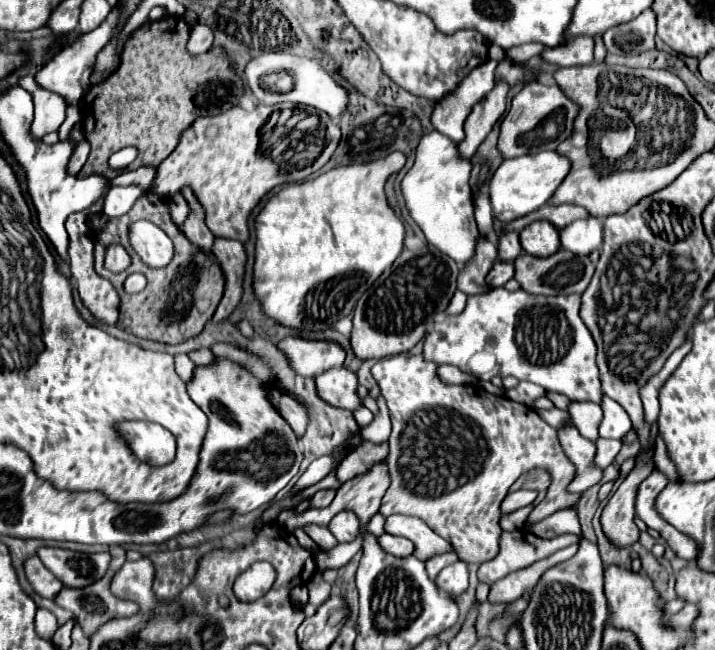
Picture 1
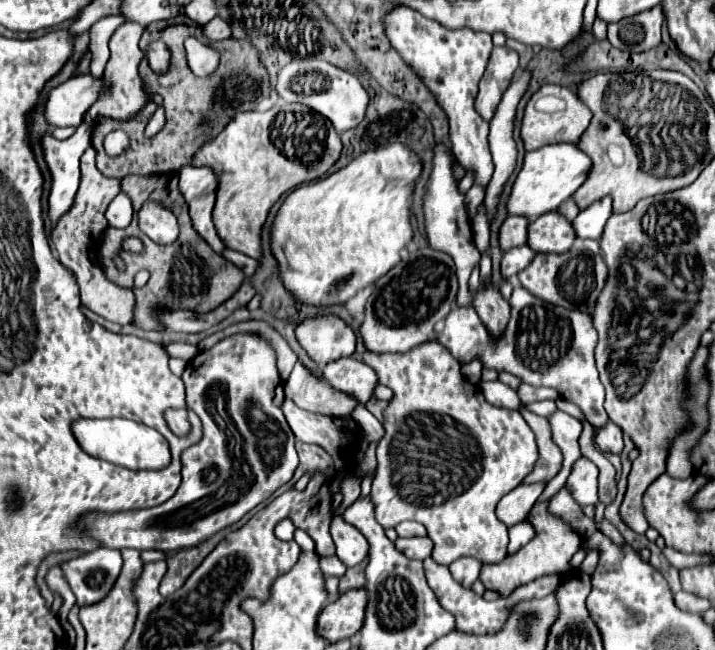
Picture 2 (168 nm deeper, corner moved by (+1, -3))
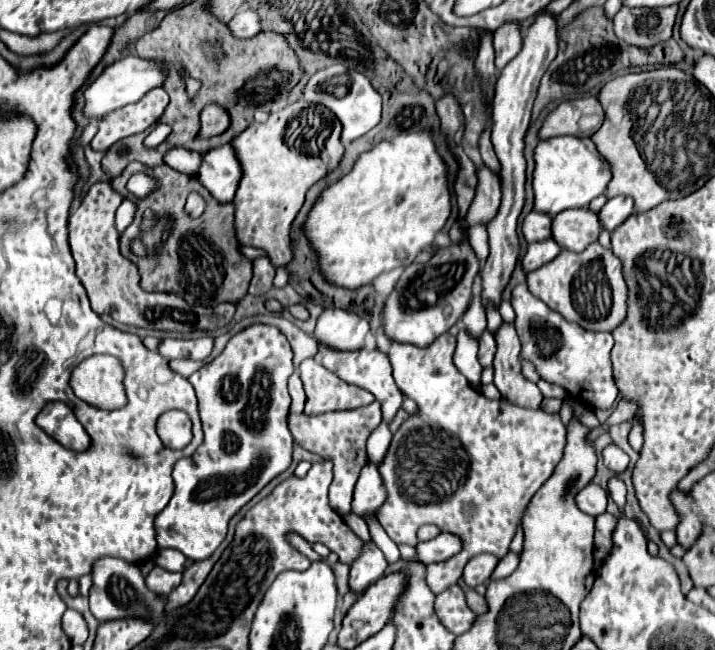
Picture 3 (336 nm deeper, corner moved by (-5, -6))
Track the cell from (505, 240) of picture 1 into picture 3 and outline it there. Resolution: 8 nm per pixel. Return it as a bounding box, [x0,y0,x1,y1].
[521,212,551,244]

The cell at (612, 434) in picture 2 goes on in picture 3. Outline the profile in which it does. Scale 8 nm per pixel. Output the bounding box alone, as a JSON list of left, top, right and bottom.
[603,444,629,472]

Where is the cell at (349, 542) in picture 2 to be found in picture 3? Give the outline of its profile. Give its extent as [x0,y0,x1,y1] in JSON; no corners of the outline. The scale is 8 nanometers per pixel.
[349,542,387,592]

